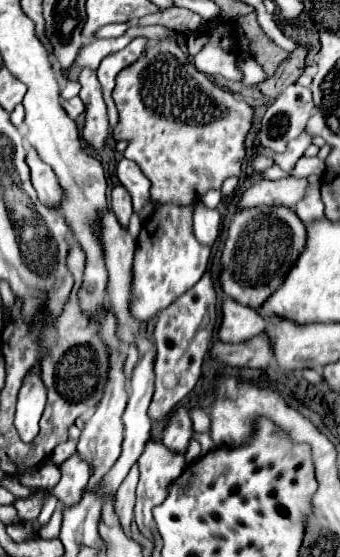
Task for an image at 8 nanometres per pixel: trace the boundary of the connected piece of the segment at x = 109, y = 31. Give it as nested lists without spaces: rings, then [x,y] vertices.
[[[127,22],[127,24],[107,24],[105,28],[97,30],[97,36],[93,36],[93,38],[113,38],[113,36],[123,36],[125,30],[127,30],[129,26],[131,26],[129,22]]]

